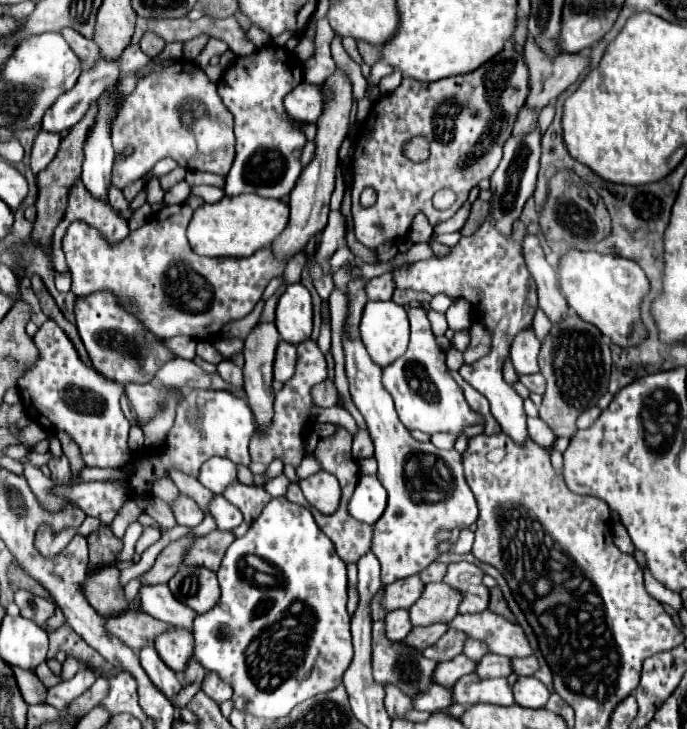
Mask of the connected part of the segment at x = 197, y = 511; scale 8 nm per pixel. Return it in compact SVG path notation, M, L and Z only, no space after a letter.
M178 495L172 503L170 509L178 521L178 525L186 525L186 527L196 527L202 523L204 519L204 511L196 505L194 499L186 497L186 495Z

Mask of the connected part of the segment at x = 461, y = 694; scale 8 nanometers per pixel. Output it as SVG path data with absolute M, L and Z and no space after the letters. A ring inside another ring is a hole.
M474 673L464 675L454 687L452 687L454 703L474 705L474 703L494 703L494 705L512 705L514 693L512 687L506 681L482 681Z

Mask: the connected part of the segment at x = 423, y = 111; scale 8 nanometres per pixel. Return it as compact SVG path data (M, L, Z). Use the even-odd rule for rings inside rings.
M508 47L494 55L490 61L480 65L478 69L464 73L464 75L454 75L446 77L440 81L432 83L422 83L410 77L404 77L400 87L394 93L382 95L370 109L370 115L366 121L358 127L356 141L354 141L354 159L352 159L352 217L354 217L354 233L356 239L370 247L376 249L378 245L386 241L396 241L400 237L406 237L412 219L418 211L422 211L430 225L436 227L438 223L450 219L466 201L468 193L472 187L476 187L482 179L490 179L496 167L502 161L502 149L506 141L512 135L514 123L518 119L520 109L526 103L526 97L530 93L530 71L524 59L524 51L520 47ZM416 135L422 135L430 143L430 157L422 163L414 163L404 155L404 147L410 139ZM372 187L378 195L376 203L372 207L362 207L360 205L360 193ZM440 189L452 189L456 193L456 201L452 207L438 211L432 205L432 197Z

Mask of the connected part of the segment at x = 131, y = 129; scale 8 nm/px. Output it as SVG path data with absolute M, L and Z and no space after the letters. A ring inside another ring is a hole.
M182 59L168 67L156 65L152 73L136 81L134 91L116 105L110 137L116 151L112 185L118 189L138 181L164 157L176 159L182 167L198 167L198 171L226 177L236 155L234 115L222 103L218 85L196 63ZM126 147L132 147L132 153L122 157Z

